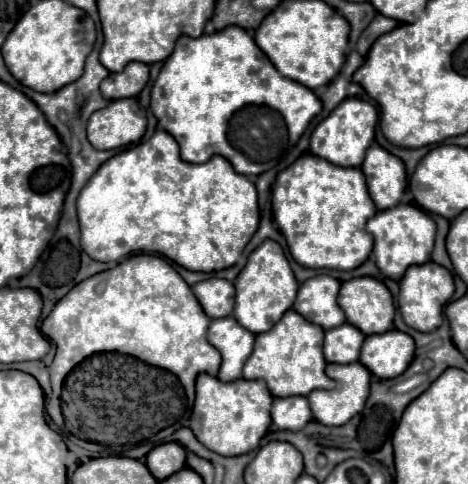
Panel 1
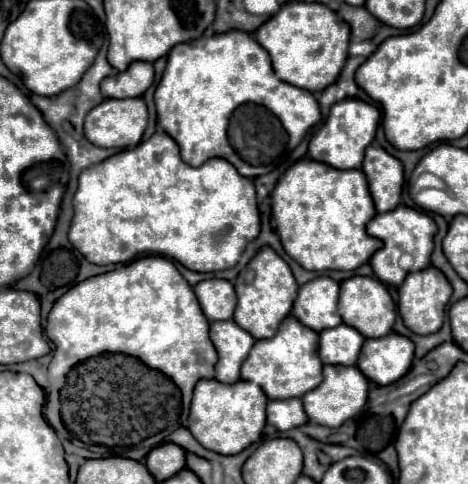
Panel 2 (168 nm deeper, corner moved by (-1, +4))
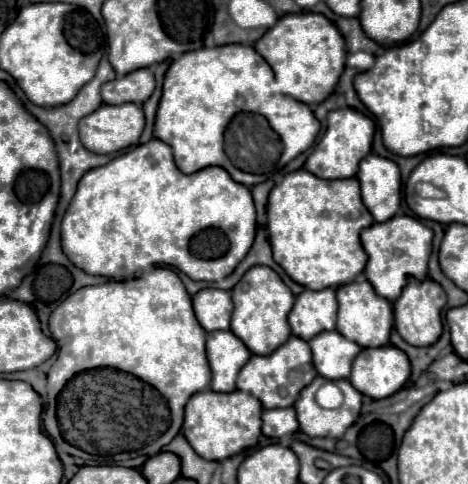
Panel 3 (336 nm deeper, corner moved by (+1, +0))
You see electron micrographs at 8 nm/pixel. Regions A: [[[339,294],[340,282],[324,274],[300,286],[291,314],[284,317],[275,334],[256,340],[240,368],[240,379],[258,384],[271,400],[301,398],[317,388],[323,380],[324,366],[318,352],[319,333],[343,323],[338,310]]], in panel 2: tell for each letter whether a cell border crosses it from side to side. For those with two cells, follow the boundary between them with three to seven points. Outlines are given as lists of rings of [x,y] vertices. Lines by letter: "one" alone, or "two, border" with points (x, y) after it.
A: two, border (290, 314), (304, 324), (318, 333)

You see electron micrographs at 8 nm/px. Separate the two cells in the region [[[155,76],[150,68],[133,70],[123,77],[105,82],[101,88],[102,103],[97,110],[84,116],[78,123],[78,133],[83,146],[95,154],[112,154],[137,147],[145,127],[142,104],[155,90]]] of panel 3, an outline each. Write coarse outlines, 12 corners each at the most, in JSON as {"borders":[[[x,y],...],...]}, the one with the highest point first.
{"borders":[[[150,68],[105,82],[102,103],[144,104],[155,90]],[[101,103],[78,123],[95,154],[137,147],[142,105]]]}

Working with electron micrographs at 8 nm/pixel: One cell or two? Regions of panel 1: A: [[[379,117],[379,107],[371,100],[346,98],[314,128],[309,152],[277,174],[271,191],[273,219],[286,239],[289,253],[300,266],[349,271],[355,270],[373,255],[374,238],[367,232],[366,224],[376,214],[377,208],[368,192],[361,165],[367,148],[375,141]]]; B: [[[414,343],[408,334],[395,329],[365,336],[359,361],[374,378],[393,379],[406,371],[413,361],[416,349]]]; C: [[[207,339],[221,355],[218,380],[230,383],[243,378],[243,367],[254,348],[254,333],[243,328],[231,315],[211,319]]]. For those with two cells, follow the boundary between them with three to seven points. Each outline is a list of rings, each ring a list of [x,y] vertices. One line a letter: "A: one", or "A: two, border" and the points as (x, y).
A: two, border (308, 152), (328, 159), (337, 165), (360, 167)
B: one
C: one

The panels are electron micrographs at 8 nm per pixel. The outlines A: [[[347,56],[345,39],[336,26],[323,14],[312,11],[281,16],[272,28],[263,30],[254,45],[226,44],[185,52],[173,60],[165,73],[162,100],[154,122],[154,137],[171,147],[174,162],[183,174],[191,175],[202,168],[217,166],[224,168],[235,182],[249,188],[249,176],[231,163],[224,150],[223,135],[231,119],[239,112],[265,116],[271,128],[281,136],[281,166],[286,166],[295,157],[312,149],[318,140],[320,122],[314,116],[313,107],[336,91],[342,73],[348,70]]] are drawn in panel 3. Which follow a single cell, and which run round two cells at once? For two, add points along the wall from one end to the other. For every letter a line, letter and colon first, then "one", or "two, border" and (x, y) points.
A: two, border (254, 45), (254, 49), (272, 70), (275, 87), (281, 93), (307, 103), (312, 107)

